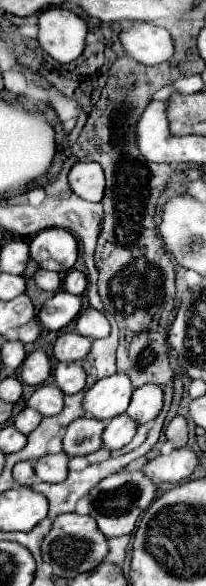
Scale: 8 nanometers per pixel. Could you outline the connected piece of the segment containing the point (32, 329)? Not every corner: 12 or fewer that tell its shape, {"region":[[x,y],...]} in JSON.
{"region":[[36,320],[18,328],[18,340],[24,344],[36,342],[40,324]]}

